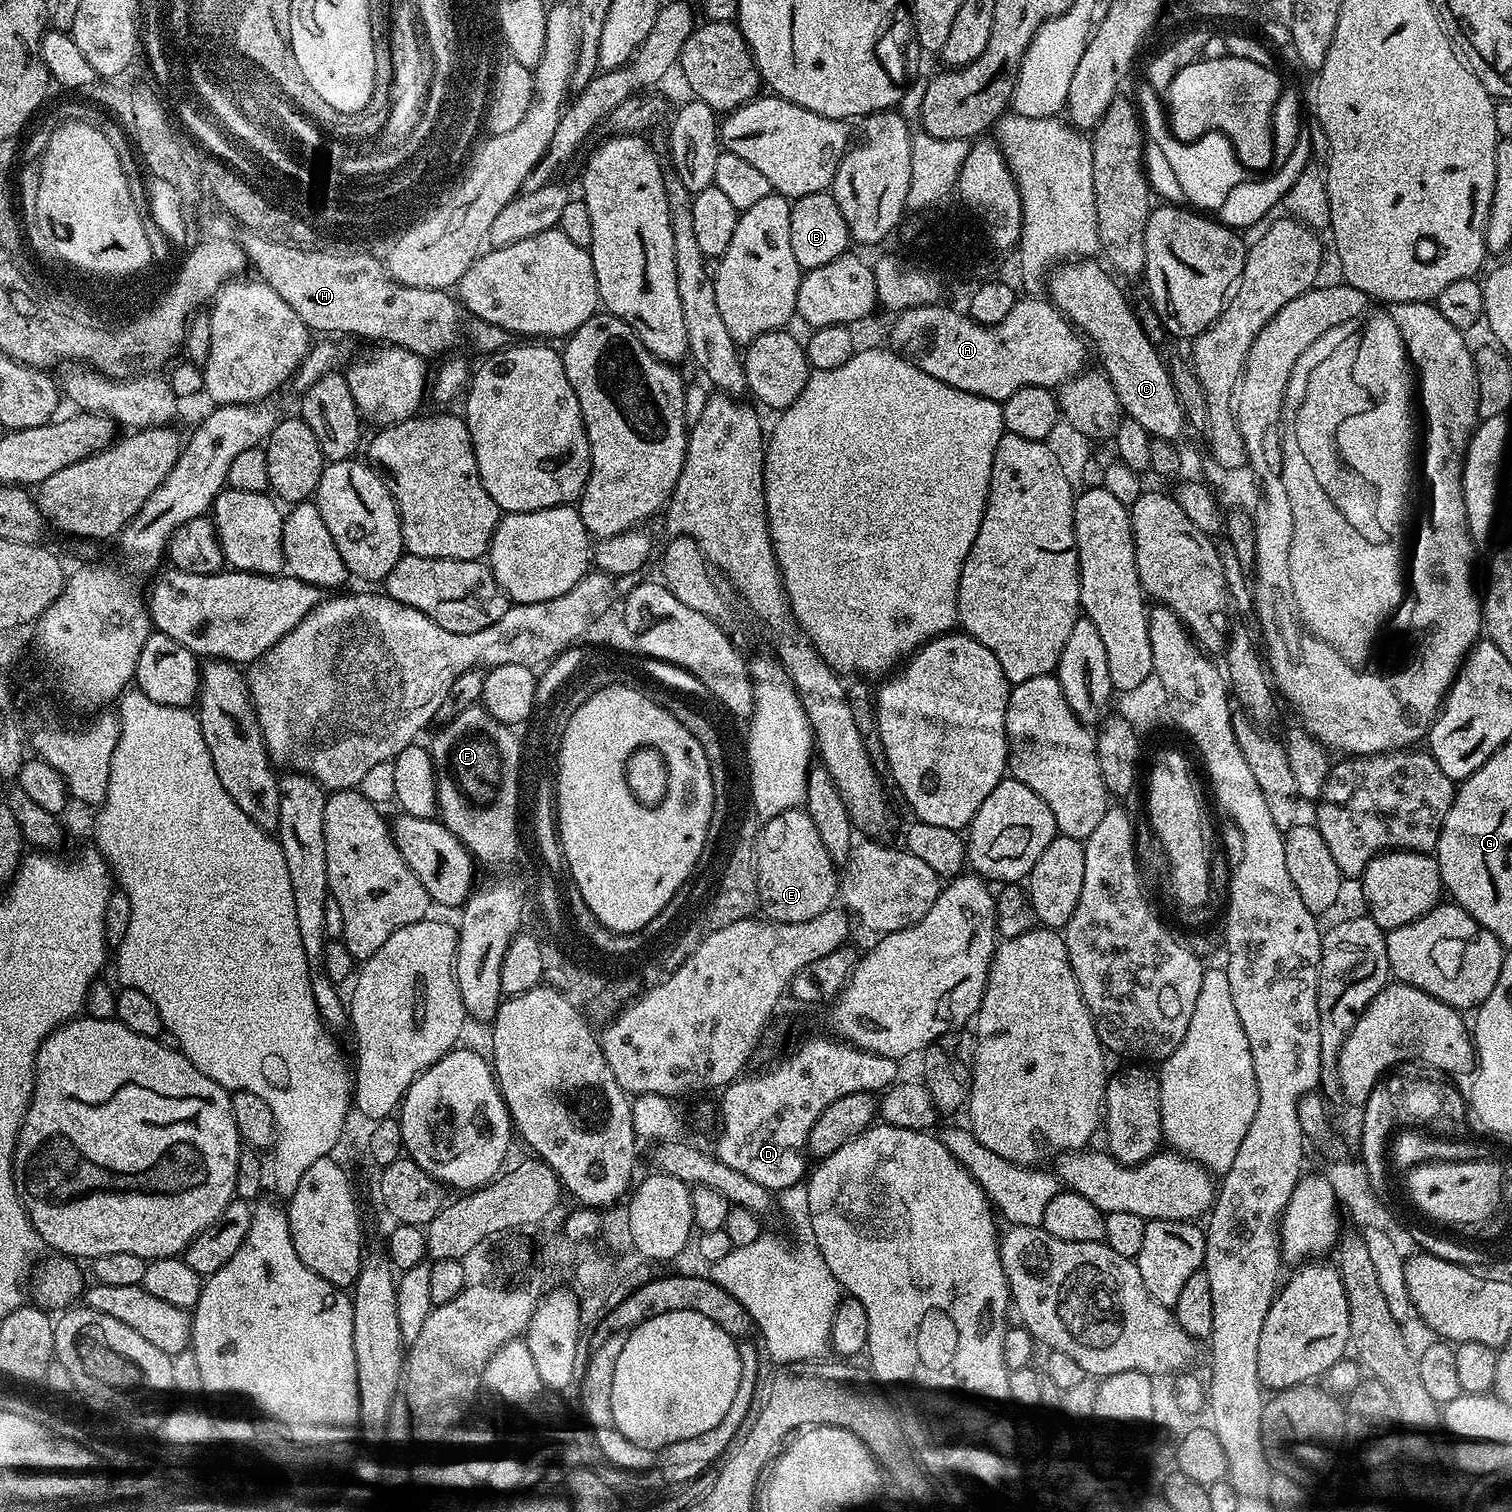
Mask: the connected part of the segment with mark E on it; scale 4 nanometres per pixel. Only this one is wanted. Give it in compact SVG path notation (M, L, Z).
M803 807L791 808L777 817L770 818L758 834L759 843L756 850L756 884L759 892L759 911L769 920L778 924L810 922L818 918L826 909L833 907L838 900L838 868L833 864L826 846L808 817Z

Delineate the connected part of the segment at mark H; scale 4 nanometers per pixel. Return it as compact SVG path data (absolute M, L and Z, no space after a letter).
M245 231L239 237L247 261L256 266L255 275L263 283L269 284L302 318L302 322L313 333L316 332L349 332L352 336L369 336L376 342L387 342L397 348L405 348L425 358L436 356L439 352L448 352L460 340L464 324L460 321L462 308L455 299L448 297L447 291L438 288L415 288L400 284L388 275L387 269L380 260L368 253L320 252L318 249L297 247L294 244L270 242L266 237L250 234Z

